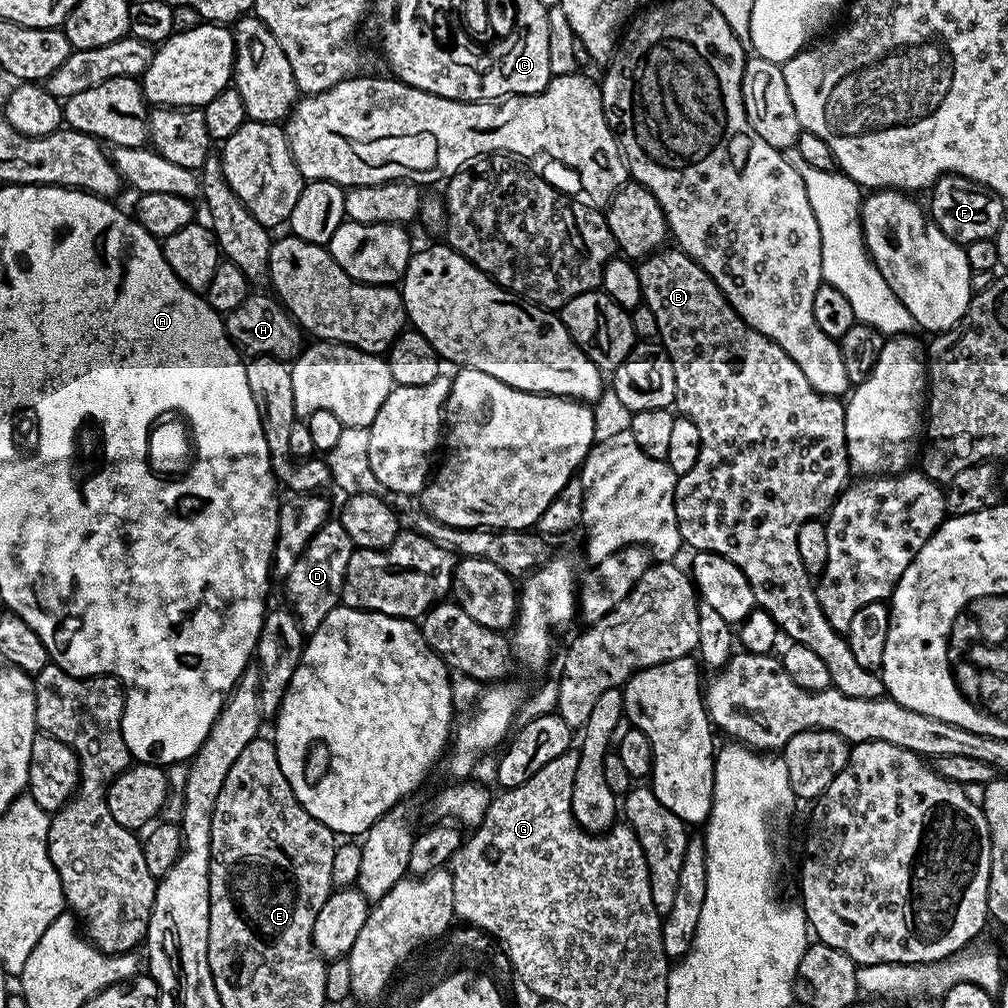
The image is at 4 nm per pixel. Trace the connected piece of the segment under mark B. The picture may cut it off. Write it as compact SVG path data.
M657 250L651 256L645 256L643 260L639 261L636 273L640 279L642 294L644 295L642 303L650 310L654 310L654 318L658 318L658 330L660 331L659 343L663 344L668 352L670 362L674 366L674 378L676 379L675 411L679 415L691 418L694 426L698 426L698 434L700 435L700 453L698 454L698 462L694 462L694 470L690 470L686 475L679 477L675 484L677 524L683 543L688 548L689 546L692 547L692 550L696 552L718 554L722 558L734 562L734 566L738 566L738 570L742 570L742 574L746 574L746 578L752 583L756 608L770 614L770 618L774 618L777 629L783 635L785 632L791 643L806 646L810 650L814 650L814 654L818 654L818 658L822 658L822 662L826 665L826 671L830 674L832 687L837 688L839 692L850 698L879 700L885 695L883 678L881 678L879 671L862 667L855 660L854 653L850 650L847 635L841 634L838 630L834 630L834 626L830 626L826 614L822 614L822 606L818 606L813 577L808 575L806 566L802 566L802 557L798 555L798 530L807 520L827 517L836 497L844 491L850 480L848 477L848 472L850 473L848 447L846 446L845 401L814 390L814 386L810 386L810 381L806 379L806 374L802 374L802 370L798 370L798 362L794 362L794 358L790 358L790 354L786 354L786 350L782 350L782 346L778 346L770 338L766 338L761 332L751 328L734 310L732 303L724 297L723 290L706 274L706 270L695 264L683 250L664 251Z

